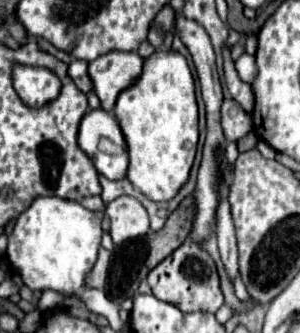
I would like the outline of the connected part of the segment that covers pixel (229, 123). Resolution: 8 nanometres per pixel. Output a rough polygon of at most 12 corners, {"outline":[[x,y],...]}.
{"outline":[[235,100],[221,106],[221,128],[227,142],[253,130],[253,120]]}

